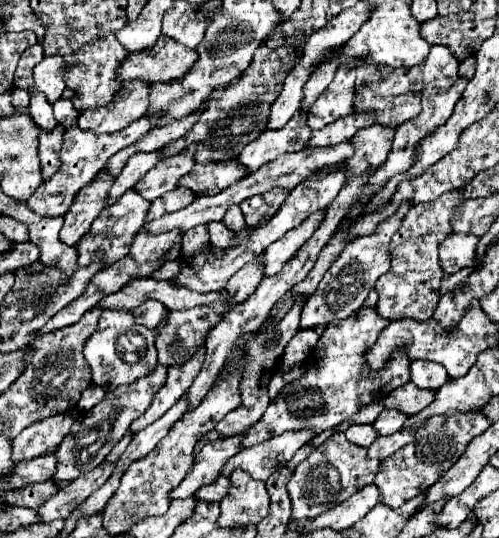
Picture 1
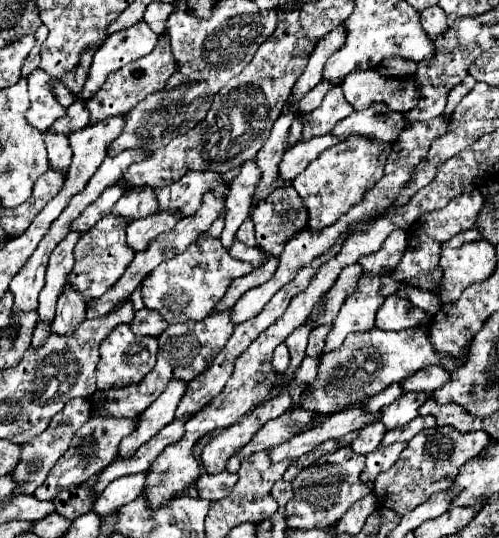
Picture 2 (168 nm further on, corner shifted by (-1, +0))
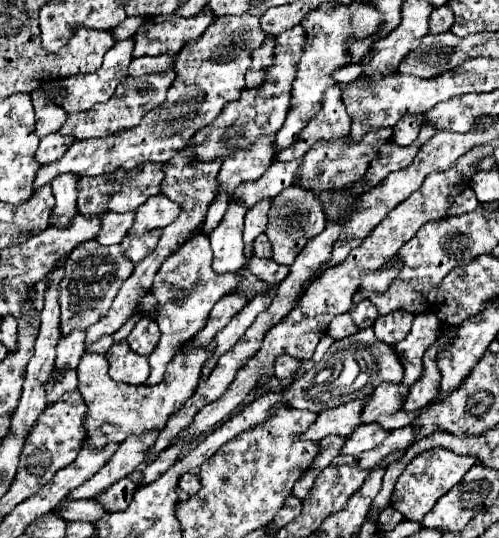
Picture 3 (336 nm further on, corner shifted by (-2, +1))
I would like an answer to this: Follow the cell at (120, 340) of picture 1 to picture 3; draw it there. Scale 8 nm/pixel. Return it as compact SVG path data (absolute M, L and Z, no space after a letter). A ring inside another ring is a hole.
M126 342L114 344L108 354L106 354L108 362L110 362L110 378L116 382L124 382L124 384L144 384L148 374L150 374L150 366L148 366L148 358L146 356L138 356L134 354Z

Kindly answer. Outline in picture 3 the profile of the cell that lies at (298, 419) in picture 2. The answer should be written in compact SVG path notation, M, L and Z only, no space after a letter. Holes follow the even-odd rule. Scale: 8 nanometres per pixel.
M368 396L318 414L318 420L310 426L310 430L306 434L302 434L302 438L304 440L322 440L328 434L348 436L350 432L354 432L360 426L362 404L366 404L366 400L368 400Z

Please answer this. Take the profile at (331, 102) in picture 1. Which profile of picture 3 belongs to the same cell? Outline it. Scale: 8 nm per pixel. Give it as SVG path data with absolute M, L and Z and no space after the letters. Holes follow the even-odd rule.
M332 86L324 94L324 106L318 112L318 116L308 122L308 126L298 134L298 140L290 148L278 152L276 160L280 162L300 160L318 140L334 140L338 136L348 134L350 134L350 116L346 114L340 88Z

